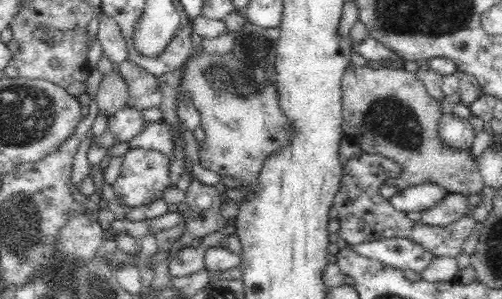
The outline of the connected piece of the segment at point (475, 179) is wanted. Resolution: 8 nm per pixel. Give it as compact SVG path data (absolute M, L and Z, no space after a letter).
M352 61L345 67L340 80L343 124L342 130L361 147L361 150L385 155L393 159L403 167L403 174L396 180L398 189L407 188L410 185L436 184L445 189L447 193L461 193L467 196L480 194L486 184L483 175L479 171L479 157L471 153L471 147L462 149L451 147L439 137L438 125L442 118L439 108L441 102L433 100L426 91L422 80L416 73L405 71L404 68L374 69L371 66L358 66Z

